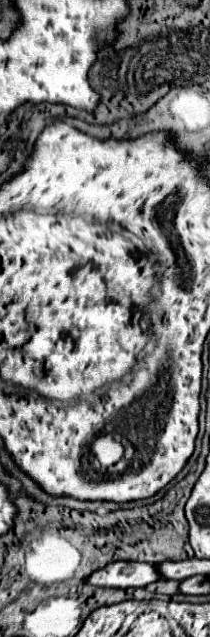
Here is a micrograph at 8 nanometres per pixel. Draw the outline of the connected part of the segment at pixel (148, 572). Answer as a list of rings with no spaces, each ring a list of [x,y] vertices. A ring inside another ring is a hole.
[[[112,561],[106,567],[96,569],[92,575],[86,577],[88,585],[94,587],[146,587],[152,581],[158,581],[154,567],[150,563],[136,563],[136,561]]]

